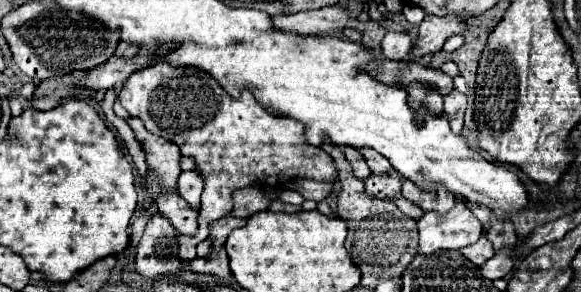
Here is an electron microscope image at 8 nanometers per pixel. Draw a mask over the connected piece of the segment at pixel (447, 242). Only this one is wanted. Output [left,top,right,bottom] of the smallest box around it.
[418,200,482,254]

